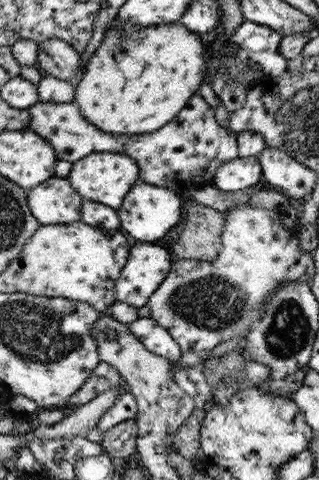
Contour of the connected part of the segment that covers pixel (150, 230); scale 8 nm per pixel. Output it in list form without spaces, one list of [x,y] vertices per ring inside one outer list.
[[[139,179],[136,180],[136,188],[132,188],[132,192],[128,192],[128,200],[124,199],[124,208],[118,208],[117,213],[121,222],[121,230],[132,242],[154,243],[154,241],[164,238],[180,222],[182,200],[172,189],[148,184]]]

